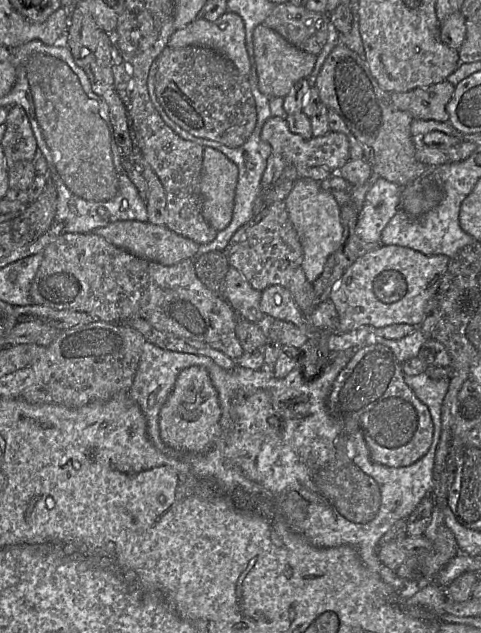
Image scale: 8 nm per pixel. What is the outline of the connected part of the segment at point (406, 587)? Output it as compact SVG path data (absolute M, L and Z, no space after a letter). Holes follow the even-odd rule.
M145 342L133 384L129 390L131 399L140 407L147 424L147 436L156 449L174 459L189 464L198 476L216 482L230 493L241 490L249 494L269 491L289 528L302 535L312 545L332 548L350 545L357 549L362 562L377 572L386 583L398 590L403 599L408 599L423 589L430 580L406 581L399 578L394 570L384 566L378 558L378 543L390 527L402 518L407 518L420 501L433 492L434 461L441 438L442 403L448 391L450 378L431 379L426 372L404 375L405 383L416 397L428 407L433 423L433 441L428 452L408 466L389 467L374 462L369 448L356 422L339 422L327 411L327 398L339 373L347 365L356 349L332 352L332 359L314 379L305 379L298 364L285 377L277 378L273 372L252 370L239 365L225 370L208 357L162 349ZM191 366L206 369L214 385L221 408L220 434L206 453L175 451L166 446L160 438L159 413L168 399L179 373Z

